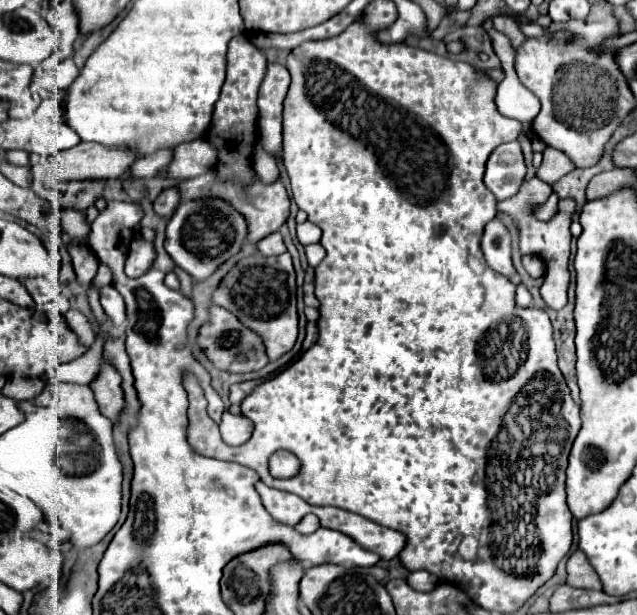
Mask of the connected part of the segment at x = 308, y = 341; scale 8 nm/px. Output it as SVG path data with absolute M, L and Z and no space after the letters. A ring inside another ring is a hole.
M315 323L306 325L306 336L302 344L302 352L307 351L318 339L318 328Z

